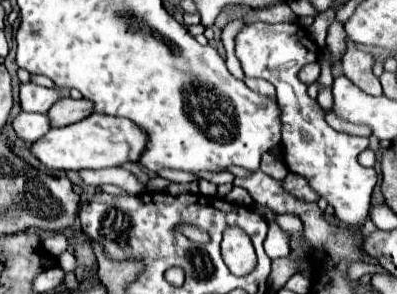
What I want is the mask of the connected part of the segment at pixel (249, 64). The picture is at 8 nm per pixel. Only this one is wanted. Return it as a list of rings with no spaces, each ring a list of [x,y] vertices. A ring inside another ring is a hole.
[[[257,21],[257,23],[245,25],[235,35],[235,55],[241,63],[245,77],[265,79],[265,81],[273,83],[277,89],[277,105],[281,109],[281,145],[283,145],[281,151],[283,151],[283,161],[285,161],[287,169],[305,177],[311,183],[311,187],[323,199],[327,199],[327,203],[335,209],[335,217],[339,221],[343,221],[349,227],[363,225],[363,221],[367,219],[367,213],[369,213],[369,205],[371,205],[371,191],[377,183],[377,171],[367,169],[367,167],[359,165],[359,161],[357,161],[359,153],[369,147],[369,139],[357,137],[357,135],[345,135],[341,131],[331,129],[325,121],[325,111],[319,107],[319,103],[315,99],[311,99],[307,95],[307,85],[299,79],[299,71],[307,63],[315,63],[319,59],[319,47],[309,39],[309,35],[305,33],[305,29],[301,25],[293,25],[293,23],[269,25],[269,23]]]

